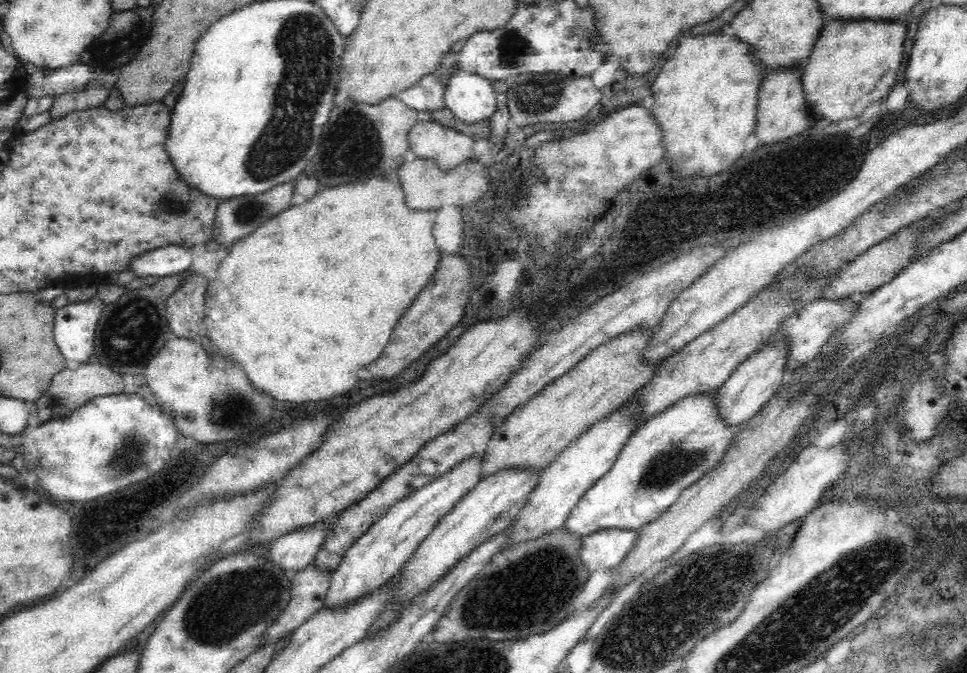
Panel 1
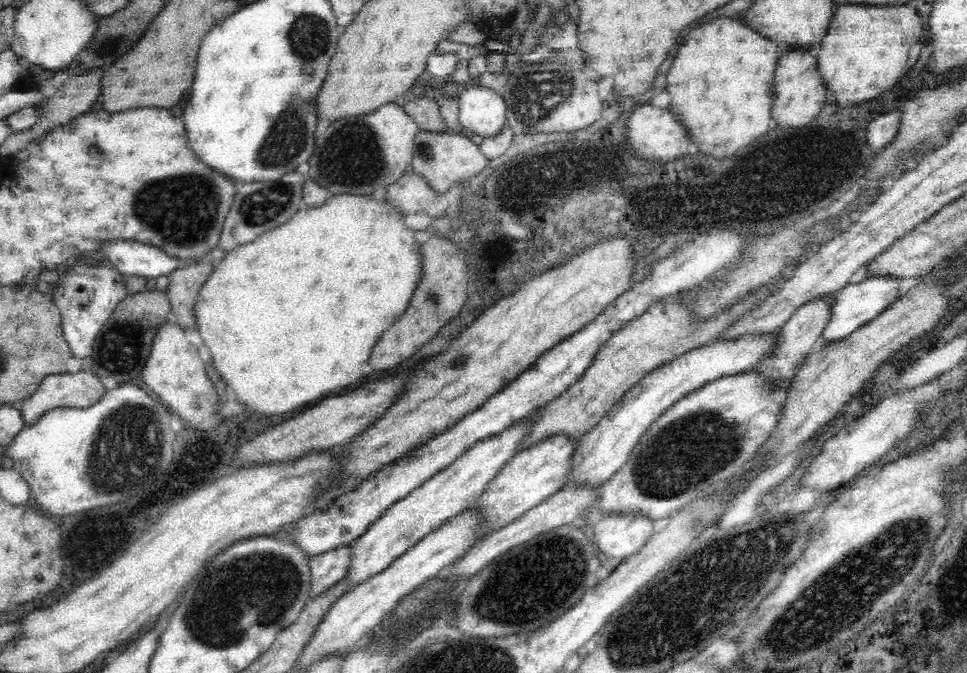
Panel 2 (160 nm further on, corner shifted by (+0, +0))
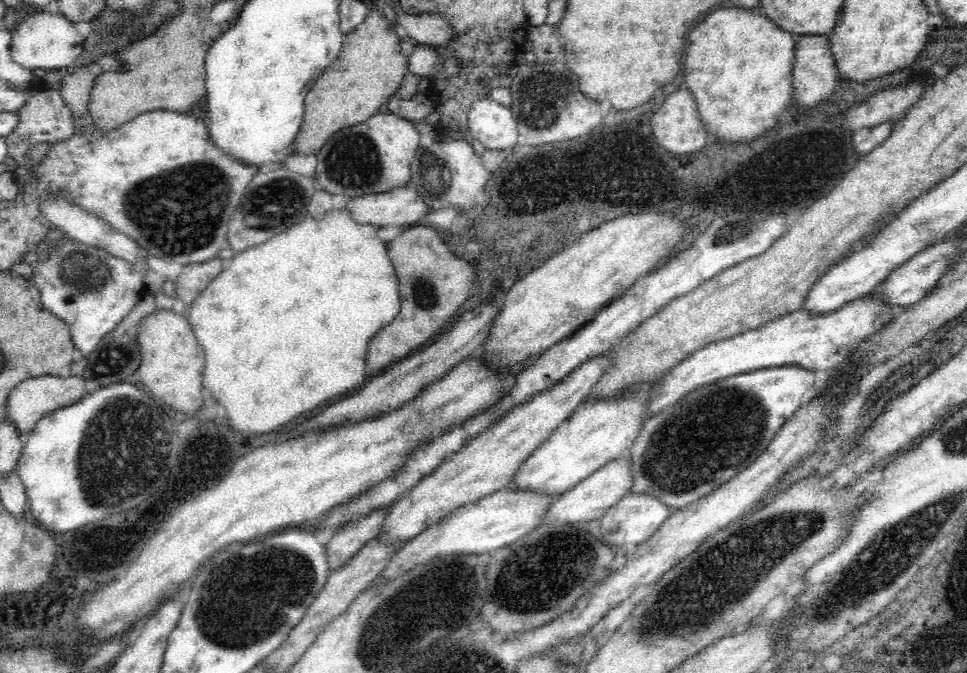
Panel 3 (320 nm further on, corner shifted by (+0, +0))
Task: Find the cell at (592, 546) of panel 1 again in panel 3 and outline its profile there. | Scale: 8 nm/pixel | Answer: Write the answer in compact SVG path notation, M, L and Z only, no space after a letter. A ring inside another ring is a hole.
M646 493L626 494L613 504L601 518L601 532L606 545L618 544L625 552L633 552L635 547L648 540L670 516L669 508L655 496Z

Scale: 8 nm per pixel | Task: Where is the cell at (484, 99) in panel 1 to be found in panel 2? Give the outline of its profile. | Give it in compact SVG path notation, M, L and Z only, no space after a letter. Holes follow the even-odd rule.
M471 83L461 88L457 100L459 120L474 135L492 138L507 126L505 100L492 89Z

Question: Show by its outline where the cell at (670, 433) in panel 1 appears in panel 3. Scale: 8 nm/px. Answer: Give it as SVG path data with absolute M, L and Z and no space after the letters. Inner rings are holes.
M784 364L781 367L762 368L754 370L753 372L743 373L735 376L728 376L727 378L712 382L710 384L704 384L701 387L696 387L692 392L688 392L682 396L680 400L673 406L667 407L661 411L657 416L646 419L643 429L639 432L638 438L634 441L634 444L630 449L629 459L631 461L631 494L646 493L650 496L655 496L662 504L666 504L672 515L675 511L678 511L683 506L714 492L716 488L726 484L730 480L733 480L742 469L748 468L750 463L753 463L765 450L767 444L776 436L782 425L801 408L803 400L806 398L806 394L814 388L814 371L806 371L806 369L799 367L796 364Z

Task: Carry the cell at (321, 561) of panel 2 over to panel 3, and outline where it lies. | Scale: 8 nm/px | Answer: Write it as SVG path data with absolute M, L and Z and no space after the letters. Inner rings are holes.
M392 500L388 506L376 508L360 520L346 522L333 537L330 537L330 541L325 547L332 572L346 564L346 561L350 560L365 542L379 536L383 521L386 520L387 513L390 512L394 503L396 501Z

